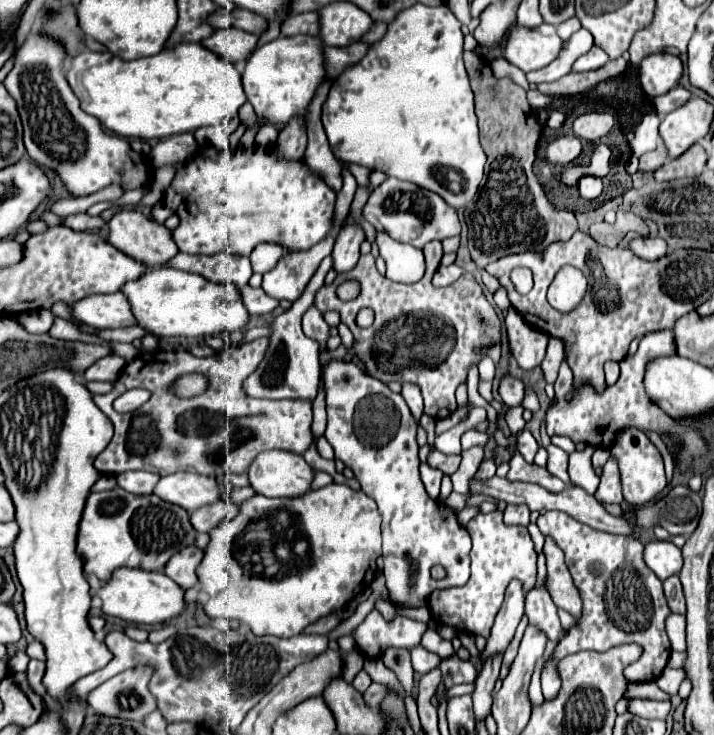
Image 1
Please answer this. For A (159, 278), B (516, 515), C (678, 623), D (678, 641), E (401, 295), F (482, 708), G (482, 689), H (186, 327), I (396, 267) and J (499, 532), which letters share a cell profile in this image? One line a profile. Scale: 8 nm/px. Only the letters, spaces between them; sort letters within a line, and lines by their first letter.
A H
B
C D
E
F G
I
J

